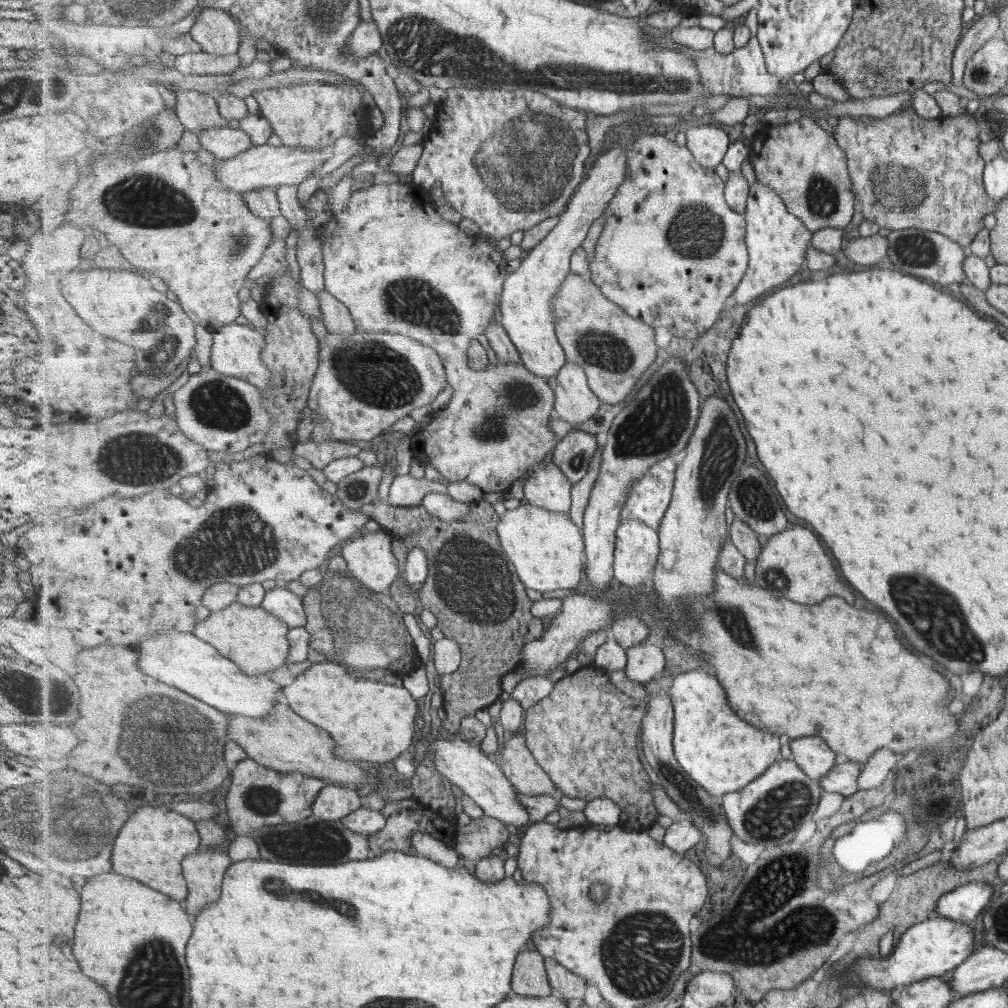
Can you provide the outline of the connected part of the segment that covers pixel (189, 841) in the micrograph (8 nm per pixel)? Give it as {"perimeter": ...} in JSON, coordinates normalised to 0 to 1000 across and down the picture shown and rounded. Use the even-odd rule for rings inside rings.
{"perimeter":[[[140,802],[130,808],[122,819],[112,841],[112,863],[156,881],[158,885],[184,895],[187,891],[187,874],[183,869],[183,853],[201,840],[194,815],[168,802]]]}

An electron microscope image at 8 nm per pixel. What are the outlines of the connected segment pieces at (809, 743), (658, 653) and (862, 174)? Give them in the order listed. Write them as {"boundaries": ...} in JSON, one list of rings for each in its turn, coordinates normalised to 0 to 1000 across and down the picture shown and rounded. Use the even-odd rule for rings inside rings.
{"boundaries":[[[[813,730],[783,735],[785,752],[809,774],[816,773],[828,761],[830,747]]],[[[643,635],[623,643],[623,661],[621,671],[630,677],[644,678],[661,668],[663,657],[660,657],[658,645]]],[[[904,106],[893,113],[890,109],[879,117],[864,121],[846,119],[846,143],[836,141],[833,144],[841,155],[841,168],[852,209],[859,217],[868,219],[880,228],[912,227],[932,230],[959,246],[969,228],[975,227],[975,214],[985,210],[987,200],[977,192],[976,185],[973,185],[973,169],[976,167],[975,156],[972,155],[971,128],[961,113],[919,119],[910,115],[909,109]]]]}

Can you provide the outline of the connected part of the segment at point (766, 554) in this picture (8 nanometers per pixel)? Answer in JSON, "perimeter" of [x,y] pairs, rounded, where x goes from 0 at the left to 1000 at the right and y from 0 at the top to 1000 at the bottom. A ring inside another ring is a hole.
{"perimeter":[[[789,522],[765,532],[761,541],[756,544],[748,569],[748,579],[787,597],[813,599],[826,589],[836,591],[838,595],[842,595],[842,599],[848,597],[846,583],[834,573],[828,558],[820,552],[813,534],[797,522]]]}

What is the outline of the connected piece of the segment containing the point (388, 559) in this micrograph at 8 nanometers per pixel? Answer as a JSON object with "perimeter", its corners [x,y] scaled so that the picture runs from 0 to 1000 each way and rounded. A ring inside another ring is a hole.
{"perimeter":[[[367,524],[344,538],[338,544],[337,550],[346,560],[346,565],[350,567],[350,571],[354,571],[359,579],[365,583],[370,583],[370,586],[382,587],[398,569],[397,557],[393,554],[389,544],[390,537],[388,529],[375,524]]]}

